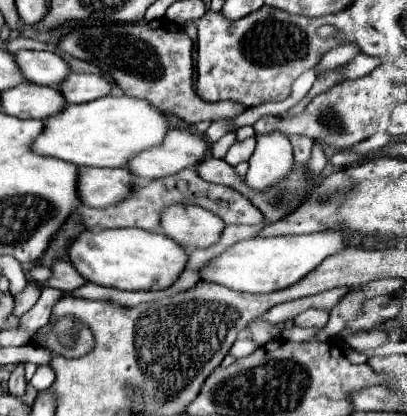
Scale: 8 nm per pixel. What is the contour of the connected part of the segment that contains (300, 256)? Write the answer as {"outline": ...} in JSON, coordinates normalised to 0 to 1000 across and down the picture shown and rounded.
{"outline":[[[806,550],[767,565],[713,565],[713,570],[624,570],[570,589],[555,608],[521,623],[491,666],[516,680],[555,685],[595,704],[673,704],[703,695],[752,666],[801,618],[850,599],[840,550]]]}

